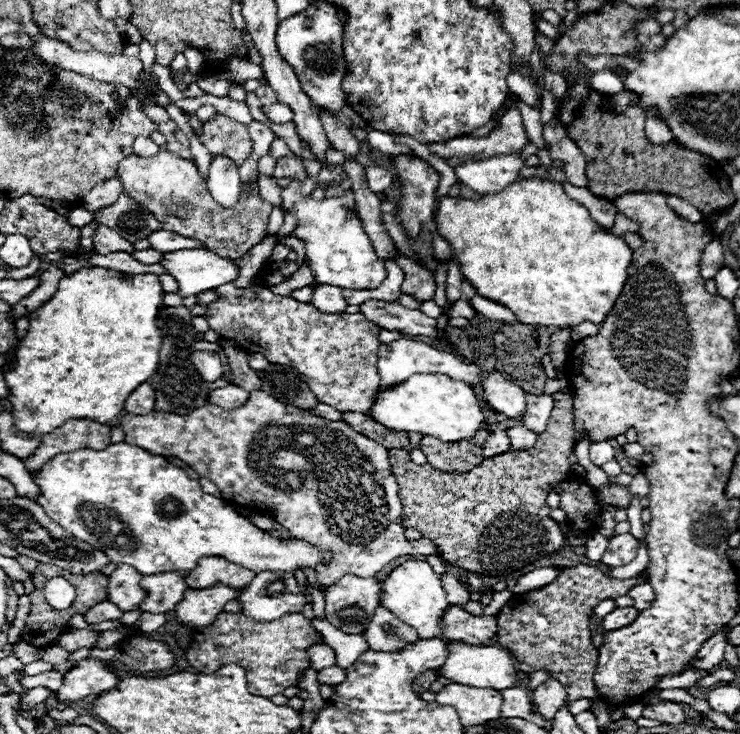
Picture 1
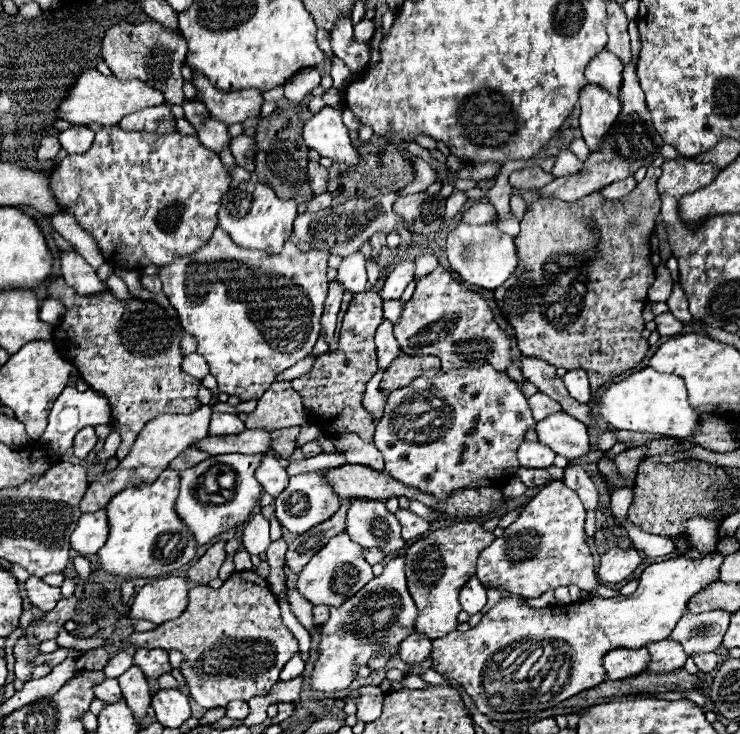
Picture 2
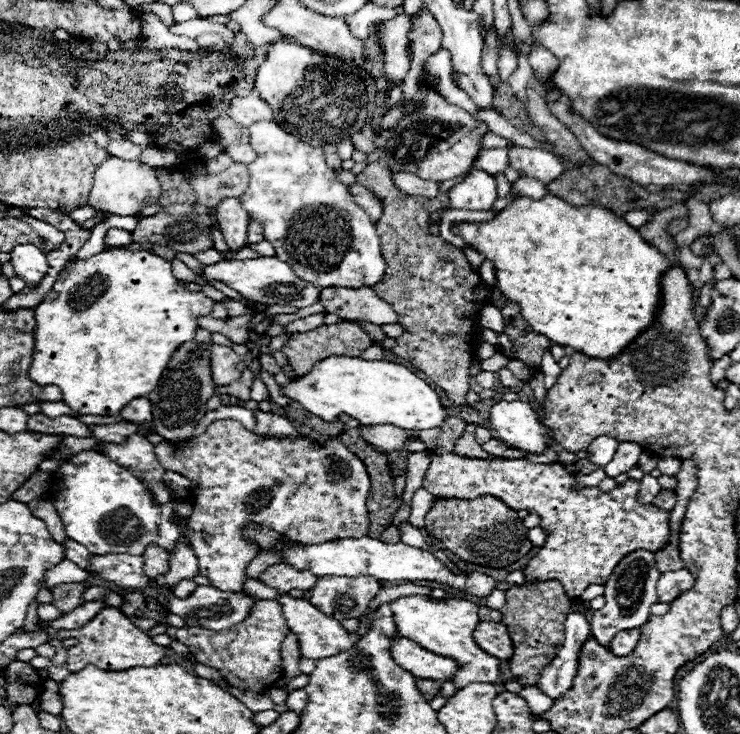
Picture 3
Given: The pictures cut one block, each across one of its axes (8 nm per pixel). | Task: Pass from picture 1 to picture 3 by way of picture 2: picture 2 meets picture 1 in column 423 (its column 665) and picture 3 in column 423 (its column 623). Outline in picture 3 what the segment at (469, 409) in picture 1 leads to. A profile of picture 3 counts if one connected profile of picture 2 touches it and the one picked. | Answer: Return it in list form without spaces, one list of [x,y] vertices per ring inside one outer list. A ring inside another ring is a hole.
[[[330,356],[296,382],[282,388],[284,396],[300,402],[308,412],[324,422],[336,422],[340,412],[358,420],[362,426],[392,424],[406,430],[436,428],[444,422],[446,414],[438,394],[406,366],[386,360],[360,360],[348,356]]]

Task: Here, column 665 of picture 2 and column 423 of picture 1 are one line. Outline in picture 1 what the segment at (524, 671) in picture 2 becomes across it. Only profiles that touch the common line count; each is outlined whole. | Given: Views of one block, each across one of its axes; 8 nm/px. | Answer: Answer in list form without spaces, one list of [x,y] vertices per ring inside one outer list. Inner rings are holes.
[[[406,560],[382,582],[382,606],[396,614],[396,618],[400,618],[404,624],[414,628],[420,640],[426,640],[442,638],[440,620],[450,604],[446,600],[442,578],[430,568],[430,564],[424,560]]]

